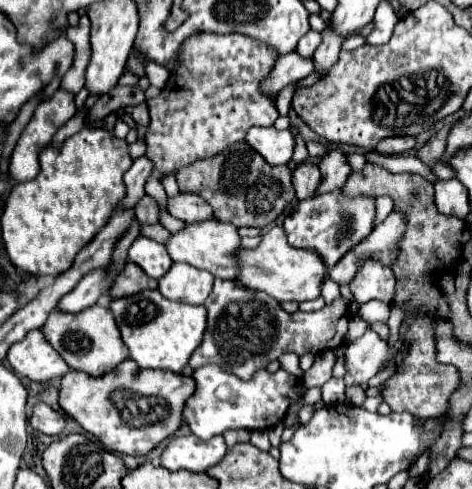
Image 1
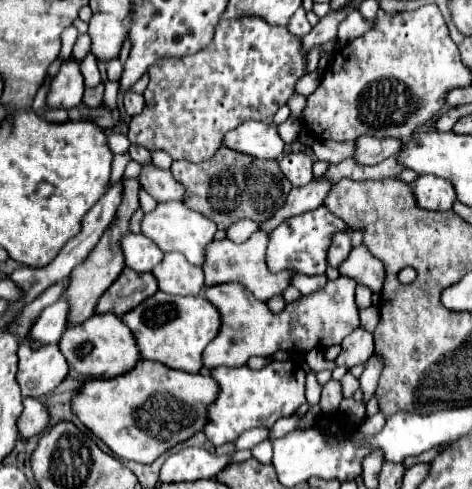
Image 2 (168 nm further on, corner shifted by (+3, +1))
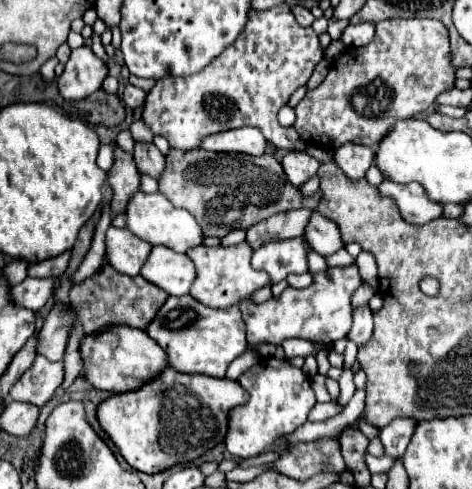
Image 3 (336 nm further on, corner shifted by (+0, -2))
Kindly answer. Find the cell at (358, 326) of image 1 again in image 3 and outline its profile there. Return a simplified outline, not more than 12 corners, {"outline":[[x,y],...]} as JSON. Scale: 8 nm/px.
{"outline":[[372,255],[356,259],[362,283],[378,291],[378,269]]}

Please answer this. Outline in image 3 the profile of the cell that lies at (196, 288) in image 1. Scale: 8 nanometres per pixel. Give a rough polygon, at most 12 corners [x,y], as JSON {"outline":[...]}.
{"outline":[[156,245],[140,273],[168,295],[188,295],[190,257]]}

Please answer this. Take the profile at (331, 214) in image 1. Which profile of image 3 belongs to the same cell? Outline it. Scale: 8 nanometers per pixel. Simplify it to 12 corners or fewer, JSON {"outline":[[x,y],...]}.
{"outline":[[308,237],[270,241],[252,267],[272,283],[308,271]]}

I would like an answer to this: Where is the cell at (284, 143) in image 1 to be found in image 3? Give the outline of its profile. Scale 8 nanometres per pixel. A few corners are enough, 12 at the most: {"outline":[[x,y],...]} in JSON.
{"outline":[[242,127],[204,141],[206,151],[264,155],[258,127]]}

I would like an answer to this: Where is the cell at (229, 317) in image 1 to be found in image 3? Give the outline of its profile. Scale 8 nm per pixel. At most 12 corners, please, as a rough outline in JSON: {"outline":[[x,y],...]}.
{"outline":[[358,267],[276,301],[240,299],[248,345],[332,345],[352,327]]}

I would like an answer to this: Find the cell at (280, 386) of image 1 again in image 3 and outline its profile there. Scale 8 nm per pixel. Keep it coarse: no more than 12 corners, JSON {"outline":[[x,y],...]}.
{"outline":[[270,357],[238,377],[224,445],[256,457],[316,403],[302,369]]}

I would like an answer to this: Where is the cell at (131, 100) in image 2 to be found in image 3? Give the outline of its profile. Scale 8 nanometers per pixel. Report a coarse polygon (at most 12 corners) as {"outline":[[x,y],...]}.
{"outline":[[126,85],[122,101],[130,109],[144,105],[146,93],[134,85]]}

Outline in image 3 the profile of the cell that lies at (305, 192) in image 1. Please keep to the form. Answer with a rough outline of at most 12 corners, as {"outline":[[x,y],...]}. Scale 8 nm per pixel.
{"outline":[[302,151],[282,159],[290,183],[300,187],[316,175],[320,161]]}

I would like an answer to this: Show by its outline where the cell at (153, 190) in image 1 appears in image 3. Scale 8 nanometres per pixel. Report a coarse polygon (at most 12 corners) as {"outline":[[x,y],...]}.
{"outline":[[134,121],[130,127],[136,143],[150,143],[152,133],[144,123]]}

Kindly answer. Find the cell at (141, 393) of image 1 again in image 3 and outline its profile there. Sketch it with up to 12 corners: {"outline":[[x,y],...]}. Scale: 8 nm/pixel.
{"outline":[[166,367],[96,417],[158,473],[224,441],[238,381]]}

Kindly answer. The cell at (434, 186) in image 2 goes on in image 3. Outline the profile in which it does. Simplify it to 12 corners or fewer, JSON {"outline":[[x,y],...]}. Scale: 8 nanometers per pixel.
{"outline":[[384,181],[382,195],[396,199],[408,223],[424,225],[444,207],[420,183]]}

